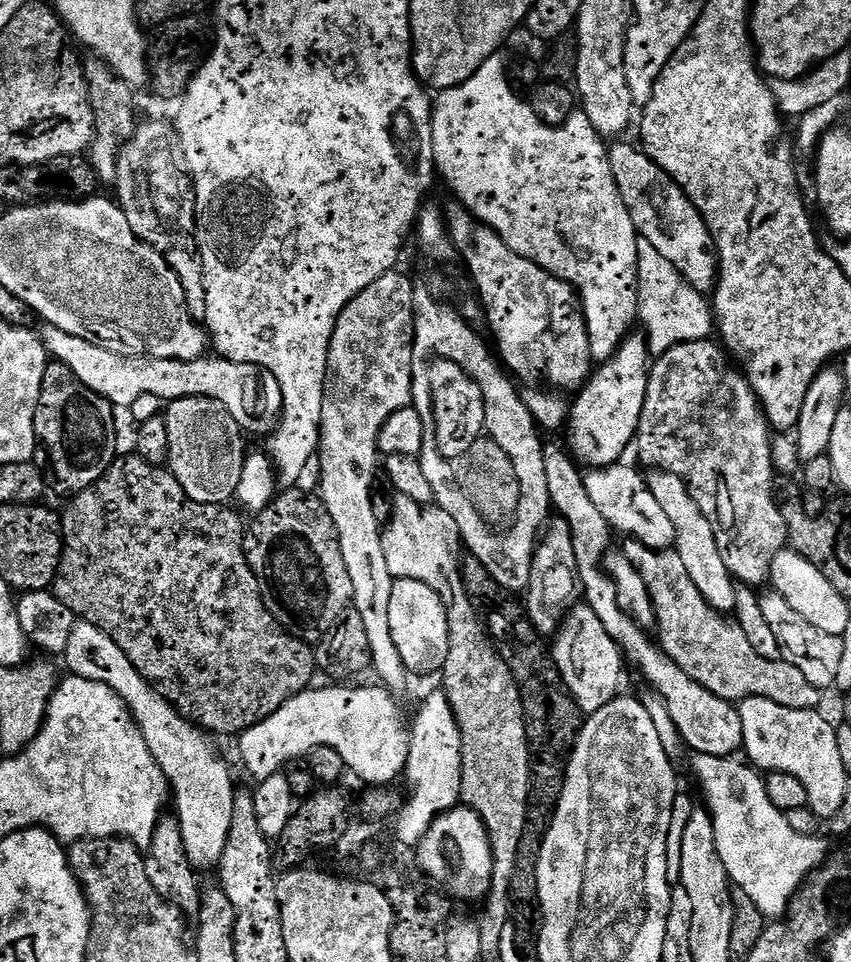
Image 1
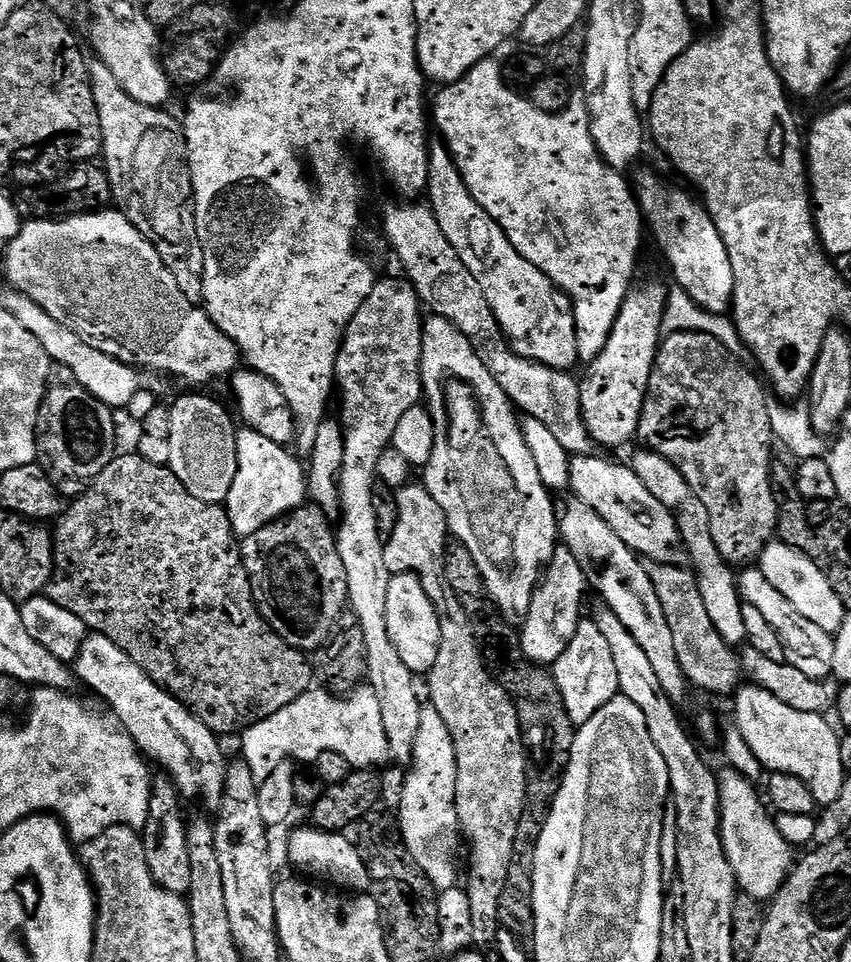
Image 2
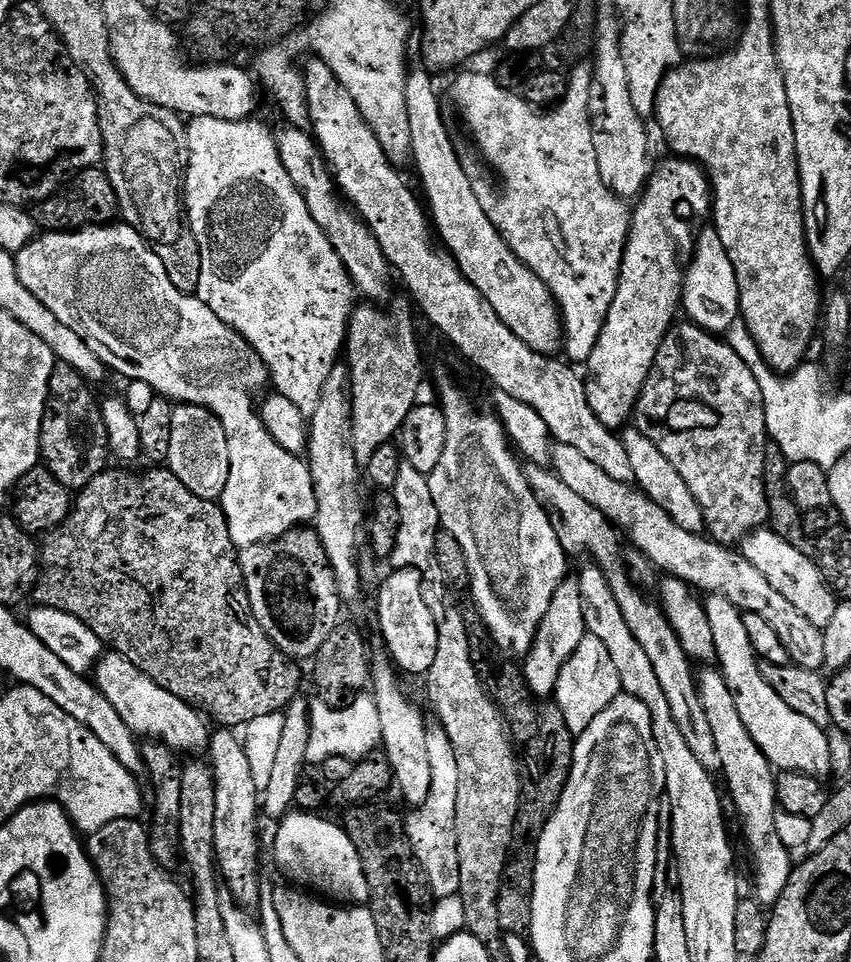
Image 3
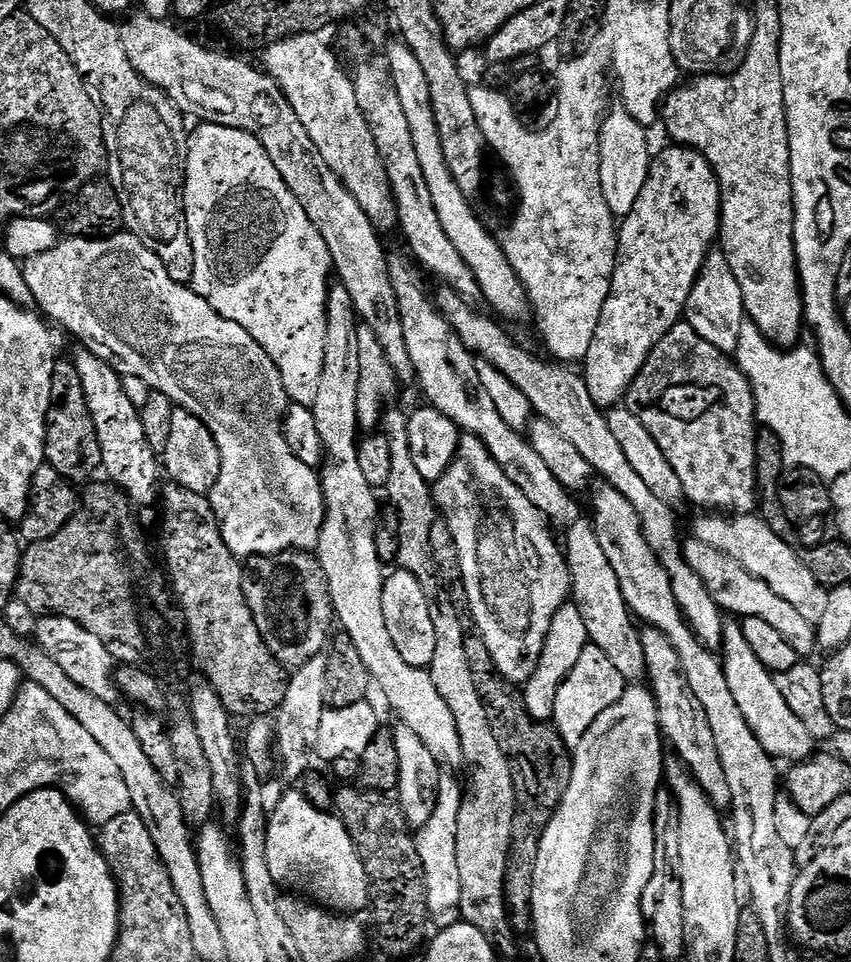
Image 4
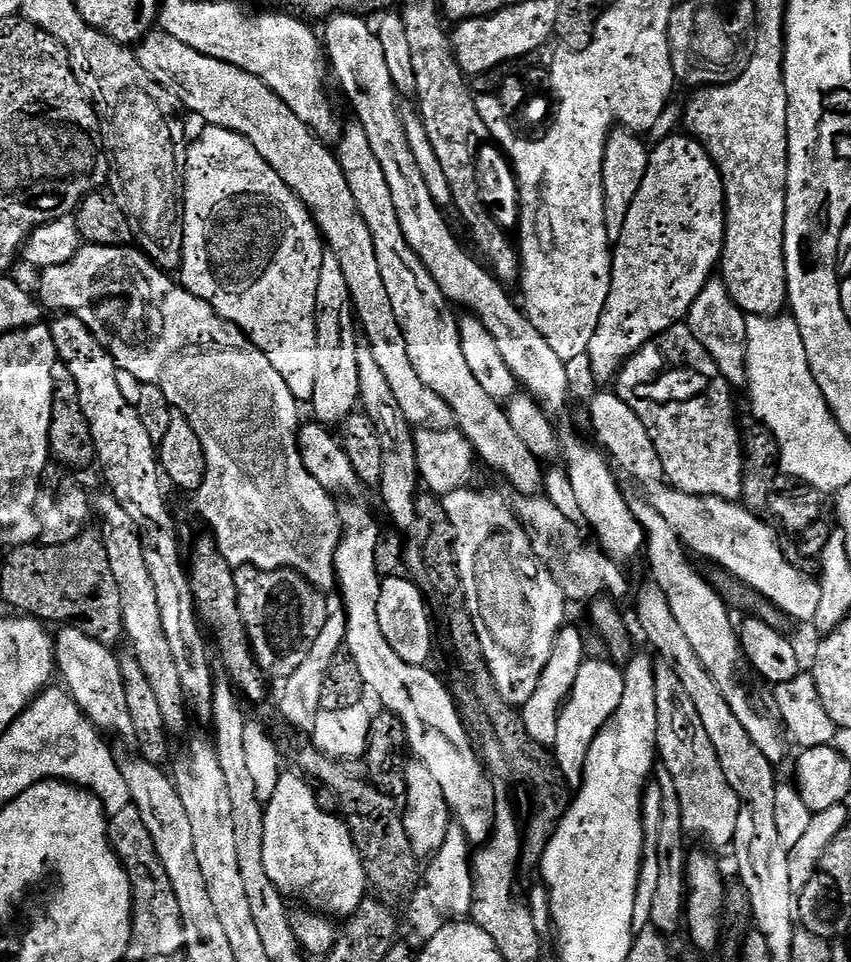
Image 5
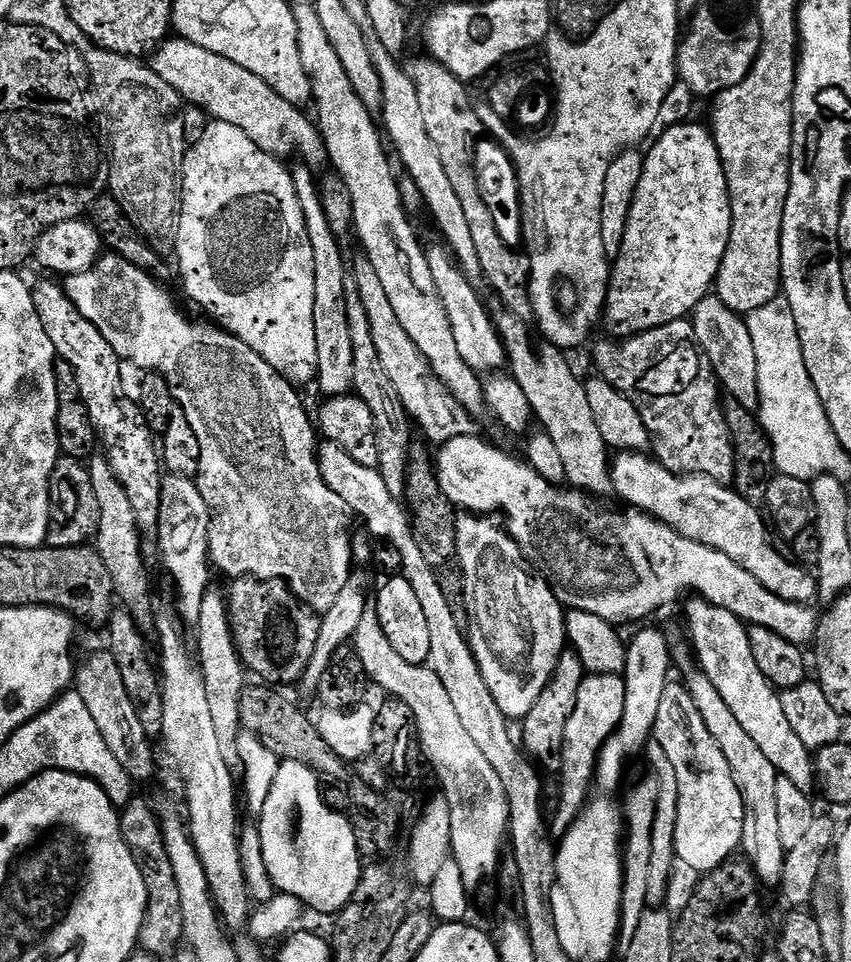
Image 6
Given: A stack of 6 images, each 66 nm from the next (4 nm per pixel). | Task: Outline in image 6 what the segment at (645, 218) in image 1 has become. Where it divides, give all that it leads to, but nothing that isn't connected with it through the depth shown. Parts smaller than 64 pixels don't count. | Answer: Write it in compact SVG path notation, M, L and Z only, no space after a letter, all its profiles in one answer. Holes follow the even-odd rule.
M714 294L704 297L691 313L690 319L696 343L704 353L705 359L711 362L712 372L715 373L721 389L729 399L737 401L744 409L757 411L760 405L757 355L750 339L747 321L739 313L730 310Z

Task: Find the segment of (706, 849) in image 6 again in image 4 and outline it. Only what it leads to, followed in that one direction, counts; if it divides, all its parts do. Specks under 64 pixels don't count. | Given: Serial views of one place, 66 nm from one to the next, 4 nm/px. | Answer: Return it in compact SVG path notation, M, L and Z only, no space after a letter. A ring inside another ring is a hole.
M645 627L640 637L642 651L646 654L646 680L658 706L660 731L665 741L670 745L671 751L672 748L676 751L673 752L675 759L687 768L698 786L702 786L712 805L719 810L731 809L730 786L726 783L725 772L722 771L722 761L718 759L718 746L714 746L714 734L710 730L710 722L706 722L706 710L702 710L698 698L694 698L694 690L690 690L690 682L686 682L678 650L670 646L666 634L662 634L662 630L657 628Z

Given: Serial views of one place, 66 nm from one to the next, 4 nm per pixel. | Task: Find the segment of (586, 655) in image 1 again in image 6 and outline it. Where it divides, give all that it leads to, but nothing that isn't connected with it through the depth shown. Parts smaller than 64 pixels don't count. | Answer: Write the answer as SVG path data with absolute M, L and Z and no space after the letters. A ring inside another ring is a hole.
M620 674L585 675L582 686L578 686L578 698L574 702L574 714L566 722L564 750L560 754L560 805L556 817L551 817L550 832L553 837L563 837L577 816L589 803L588 791L593 791L596 779L596 761L602 746L616 733L622 722L622 710L626 710L626 686Z

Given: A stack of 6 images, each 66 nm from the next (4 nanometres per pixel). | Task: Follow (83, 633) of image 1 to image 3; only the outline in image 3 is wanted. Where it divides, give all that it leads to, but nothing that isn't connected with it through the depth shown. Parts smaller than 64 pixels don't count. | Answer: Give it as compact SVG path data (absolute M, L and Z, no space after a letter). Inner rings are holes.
M111 650L105 651L96 663L94 683L102 694L106 694L110 706L118 710L122 722L126 722L126 726L130 726L130 730L137 737L158 740L176 754L203 753L207 749L210 728L207 728L209 725L205 717L193 705L170 694L170 690L162 690L162 686L142 674L142 670L138 670L138 666L134 666L134 662L124 656Z

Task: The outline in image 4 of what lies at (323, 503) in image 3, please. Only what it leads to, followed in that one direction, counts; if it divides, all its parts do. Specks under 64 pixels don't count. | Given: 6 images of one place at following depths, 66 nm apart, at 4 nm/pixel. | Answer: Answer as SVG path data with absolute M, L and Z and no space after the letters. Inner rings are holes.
M333 283L326 302L326 358L322 362L318 395L311 406L326 457L319 473L324 495L324 525L320 531L318 559L330 590L335 619L339 627L340 624L344 627L341 628L343 635L354 642L354 650L358 650L362 662L366 662L375 687L380 687L389 706L400 715L399 723L410 726L410 730L418 734L440 765L461 767L464 764L462 742L450 706L442 702L431 671L410 666L410 662L398 654L398 646L394 646L394 638L390 638L390 630L386 630L386 614L382 614L386 568L380 563L374 546L382 504L376 501L377 489L366 482L362 466L358 466L358 437L362 429L358 422L357 327L358 317L354 302L350 302L350 293L344 284Z

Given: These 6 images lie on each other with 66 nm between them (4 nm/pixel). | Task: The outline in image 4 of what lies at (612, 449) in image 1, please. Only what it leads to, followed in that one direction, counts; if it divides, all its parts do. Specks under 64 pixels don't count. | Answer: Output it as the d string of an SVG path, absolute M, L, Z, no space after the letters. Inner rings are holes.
M668 147L672 148L655 153L646 186L642 186L642 194L638 194L634 210L630 210L630 214L623 217L619 225L616 269L612 275L610 294L606 298L606 306L602 306L602 318L598 318L594 342L590 342L590 350L582 361L586 390L590 390L590 398L594 398L602 410L617 407L627 397L634 378L638 378L654 346L666 338L673 326L681 323L687 299L694 290L704 259L720 235L720 183L710 162L706 162L706 158L702 158L702 154L693 148Z

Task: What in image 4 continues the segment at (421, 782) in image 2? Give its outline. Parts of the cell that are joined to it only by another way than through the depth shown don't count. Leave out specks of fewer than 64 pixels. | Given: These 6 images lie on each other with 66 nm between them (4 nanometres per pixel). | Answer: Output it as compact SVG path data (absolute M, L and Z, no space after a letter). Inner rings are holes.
M450 776L440 777L440 793L436 799L436 809L426 827L415 833L418 858L422 858L422 870L426 882L426 898L429 913L459 909L462 898L462 881L458 878L458 814L462 799L462 786Z

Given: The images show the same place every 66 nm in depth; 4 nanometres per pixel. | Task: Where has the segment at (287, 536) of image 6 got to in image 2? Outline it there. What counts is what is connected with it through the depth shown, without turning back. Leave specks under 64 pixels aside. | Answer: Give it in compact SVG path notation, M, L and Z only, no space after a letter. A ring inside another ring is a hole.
M101 210L83 212L80 216L65 216L50 220L28 218L21 223L19 234L13 240L7 241L5 248L8 249L4 252L4 276L12 283L9 285L15 291L26 294L26 298L38 302L38 306L42 306L42 310L46 310L50 318L58 318L58 322L62 322L66 330L74 330L74 334L78 334L78 338L82 338L82 342L86 342L94 350L102 350L102 354L110 354L114 359L121 360L124 364L131 364L134 368L147 370L149 373L150 371L165 372L168 376L177 376L178 379L189 380L192 384L208 384L211 380L218 379L219 376L231 377L232 373L241 367L242 357L236 348L236 343L218 330L218 326L210 319L203 307L192 304L186 298L186 294L178 290L178 282L174 282L174 274L170 274L158 250L144 239L143 234L126 219L123 212ZM244 426L237 431L238 474L234 474L234 486L226 501L228 517L237 537L243 538L273 524L281 516L287 516L306 500L306 468L297 457L288 453L283 444L262 438L254 429Z

